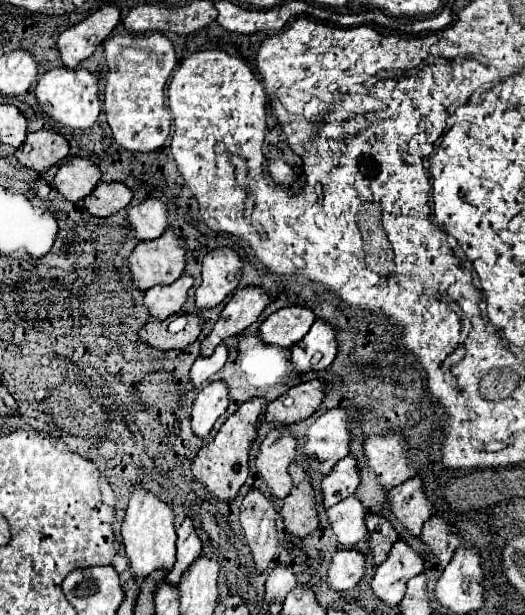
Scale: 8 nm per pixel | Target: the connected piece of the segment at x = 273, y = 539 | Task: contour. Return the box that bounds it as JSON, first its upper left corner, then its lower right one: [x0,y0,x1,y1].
[240,489,278,573]

